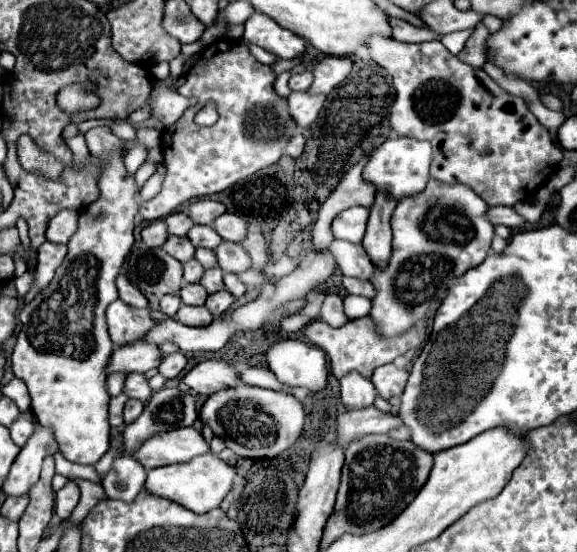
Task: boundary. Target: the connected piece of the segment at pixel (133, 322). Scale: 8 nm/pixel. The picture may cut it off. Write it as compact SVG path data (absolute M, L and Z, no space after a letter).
M120 299L108 305L106 321L108 321L110 339L116 347L124 347L144 339L146 333L154 327L154 321L148 309L128 307Z

